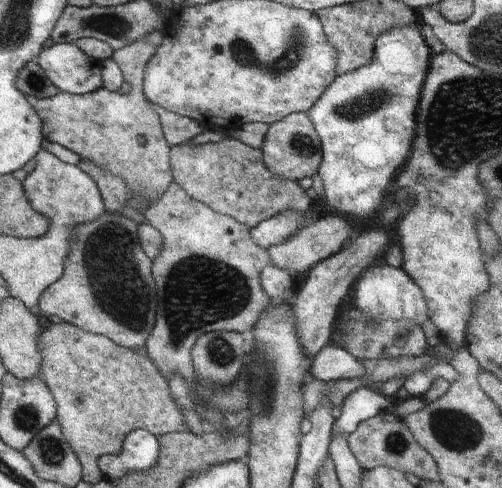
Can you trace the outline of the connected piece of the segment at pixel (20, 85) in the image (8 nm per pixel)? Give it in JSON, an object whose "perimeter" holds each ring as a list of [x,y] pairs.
{"perimeter":[[[30,61],[16,74],[16,88],[27,98],[47,99],[60,92],[55,84],[50,82],[43,68]]]}

